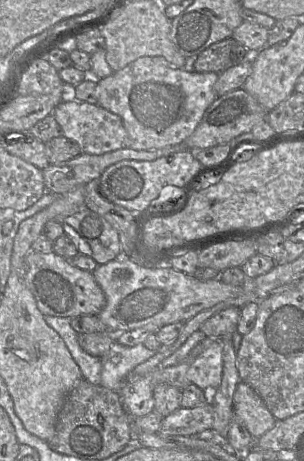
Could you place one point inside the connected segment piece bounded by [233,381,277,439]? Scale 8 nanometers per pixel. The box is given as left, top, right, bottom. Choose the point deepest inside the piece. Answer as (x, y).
(249, 408)

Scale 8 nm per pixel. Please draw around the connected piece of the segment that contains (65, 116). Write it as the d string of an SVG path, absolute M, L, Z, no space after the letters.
M66 87L65 99L56 106L52 115L61 126L63 136L76 142L83 154L101 155L115 150L127 148L128 133L123 125L120 116L102 108L98 104L89 104L86 102L74 99L71 94L68 94Z

